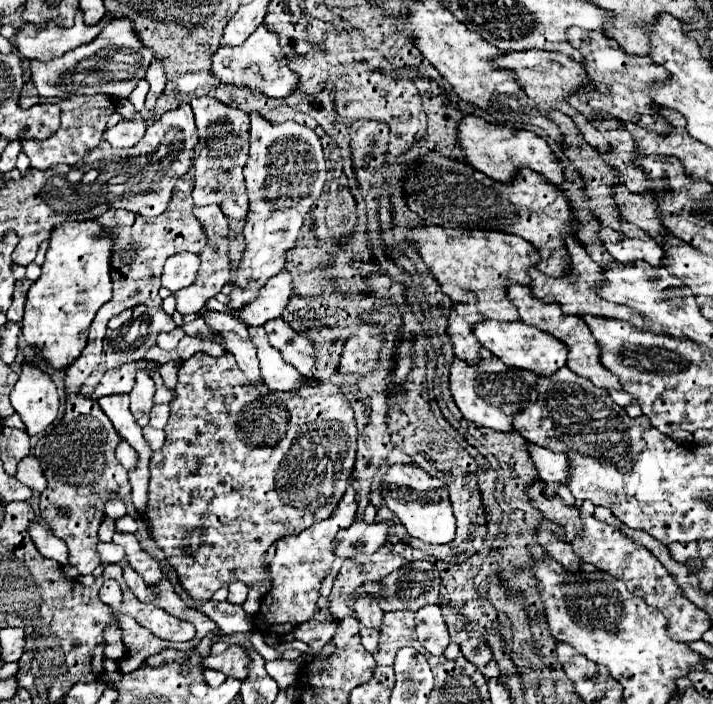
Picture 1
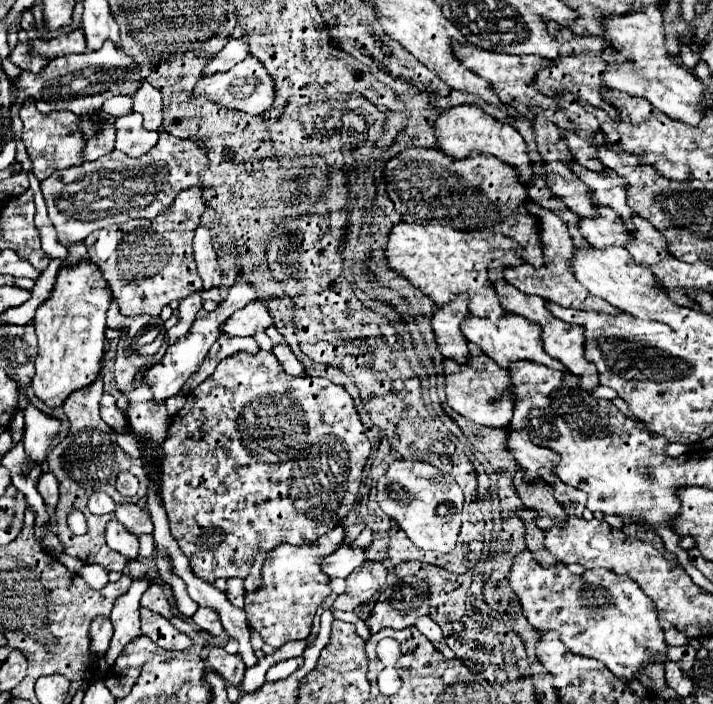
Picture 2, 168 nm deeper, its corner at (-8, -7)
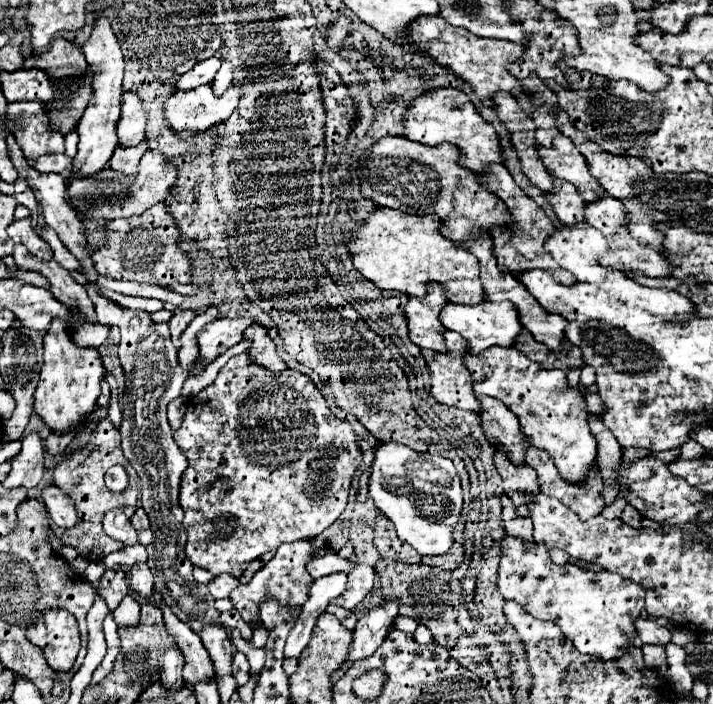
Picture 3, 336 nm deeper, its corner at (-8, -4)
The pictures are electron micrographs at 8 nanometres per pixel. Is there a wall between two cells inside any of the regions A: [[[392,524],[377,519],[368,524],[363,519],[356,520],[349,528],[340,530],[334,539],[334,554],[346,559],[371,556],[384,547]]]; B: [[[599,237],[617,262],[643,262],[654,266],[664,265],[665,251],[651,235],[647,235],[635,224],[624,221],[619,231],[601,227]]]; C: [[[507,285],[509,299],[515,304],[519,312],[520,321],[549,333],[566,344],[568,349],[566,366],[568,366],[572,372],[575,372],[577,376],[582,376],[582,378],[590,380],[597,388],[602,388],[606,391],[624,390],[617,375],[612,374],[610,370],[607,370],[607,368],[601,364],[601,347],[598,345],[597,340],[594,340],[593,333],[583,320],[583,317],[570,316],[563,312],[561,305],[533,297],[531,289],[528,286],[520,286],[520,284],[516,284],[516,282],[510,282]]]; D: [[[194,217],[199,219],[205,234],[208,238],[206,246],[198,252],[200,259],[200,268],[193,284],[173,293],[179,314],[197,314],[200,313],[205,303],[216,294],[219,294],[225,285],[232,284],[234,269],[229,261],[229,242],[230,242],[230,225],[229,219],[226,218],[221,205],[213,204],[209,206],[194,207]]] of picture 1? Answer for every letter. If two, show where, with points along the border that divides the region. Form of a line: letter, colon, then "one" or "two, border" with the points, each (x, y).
A: one
B: one
C: one
D: one

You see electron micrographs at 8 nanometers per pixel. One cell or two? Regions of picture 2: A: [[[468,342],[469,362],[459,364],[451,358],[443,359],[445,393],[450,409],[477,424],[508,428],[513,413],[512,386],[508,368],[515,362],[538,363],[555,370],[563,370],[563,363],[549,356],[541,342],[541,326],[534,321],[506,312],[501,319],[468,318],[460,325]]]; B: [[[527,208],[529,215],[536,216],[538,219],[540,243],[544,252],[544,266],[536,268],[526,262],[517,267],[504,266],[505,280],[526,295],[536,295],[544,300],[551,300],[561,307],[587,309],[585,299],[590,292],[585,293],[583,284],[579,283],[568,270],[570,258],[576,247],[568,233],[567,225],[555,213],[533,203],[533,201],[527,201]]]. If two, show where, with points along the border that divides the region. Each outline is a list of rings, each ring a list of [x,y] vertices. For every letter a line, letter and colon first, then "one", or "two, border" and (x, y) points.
A: two, border (468, 342), (473, 342), (499, 366), (507, 370)
B: one

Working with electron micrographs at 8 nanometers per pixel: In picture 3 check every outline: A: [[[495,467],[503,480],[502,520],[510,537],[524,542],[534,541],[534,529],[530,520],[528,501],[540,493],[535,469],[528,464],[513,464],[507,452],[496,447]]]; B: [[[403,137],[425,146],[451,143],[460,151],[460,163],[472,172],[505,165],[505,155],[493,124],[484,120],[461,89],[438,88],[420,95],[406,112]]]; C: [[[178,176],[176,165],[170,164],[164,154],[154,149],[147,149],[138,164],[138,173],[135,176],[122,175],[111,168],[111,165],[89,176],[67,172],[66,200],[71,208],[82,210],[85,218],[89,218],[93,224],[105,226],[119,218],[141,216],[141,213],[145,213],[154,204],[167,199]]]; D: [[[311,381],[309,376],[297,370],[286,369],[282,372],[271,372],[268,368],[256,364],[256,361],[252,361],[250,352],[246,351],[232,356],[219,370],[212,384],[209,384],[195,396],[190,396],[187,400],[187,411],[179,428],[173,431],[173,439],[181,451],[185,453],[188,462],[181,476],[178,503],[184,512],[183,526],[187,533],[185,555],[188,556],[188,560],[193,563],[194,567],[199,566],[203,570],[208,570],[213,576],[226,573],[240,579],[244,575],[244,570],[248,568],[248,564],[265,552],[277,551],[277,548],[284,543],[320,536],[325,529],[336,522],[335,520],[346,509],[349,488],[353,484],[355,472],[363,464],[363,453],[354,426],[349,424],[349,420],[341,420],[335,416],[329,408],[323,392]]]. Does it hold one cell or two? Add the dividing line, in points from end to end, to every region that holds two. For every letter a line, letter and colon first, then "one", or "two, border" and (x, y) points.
A: two, border (504, 492), (516, 510), (522, 516), (529, 517)
B: one
C: one
D: one

